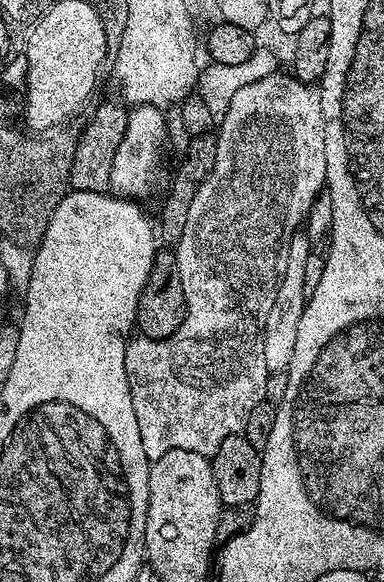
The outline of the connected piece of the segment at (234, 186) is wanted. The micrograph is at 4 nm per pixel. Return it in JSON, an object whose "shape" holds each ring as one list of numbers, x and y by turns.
{"shape":[[279,75,259,77,250,85,237,90,230,100,230,105,227,106,225,115,220,117,221,129,215,132,213,168,202,181,195,198,191,198,191,210,187,210,187,226,183,226,184,239,180,241,176,249,178,261,189,260,190,266,197,268,198,274,201,275,198,280,188,281,185,320,179,326,179,330,175,330,175,334,167,338,153,340,150,336,137,334,125,345,125,369,129,379,131,402,135,410,135,422,139,422,139,438,143,442,145,457,151,462,163,458,163,454,171,450,191,450,195,454,212,458,219,450,219,446,223,446,223,438,244,433,247,426,247,414,251,414,251,410,255,410,257,403,265,399,265,383,270,370,267,362,263,362,261,334,265,330,267,310,271,310,271,302,277,293,285,257,289,250,289,241,308,220,311,206,316,202,317,197,322,195,325,188,325,175,327,174,327,158,323,146,325,119,321,109,320,91,312,83,297,79,296,75]]}

